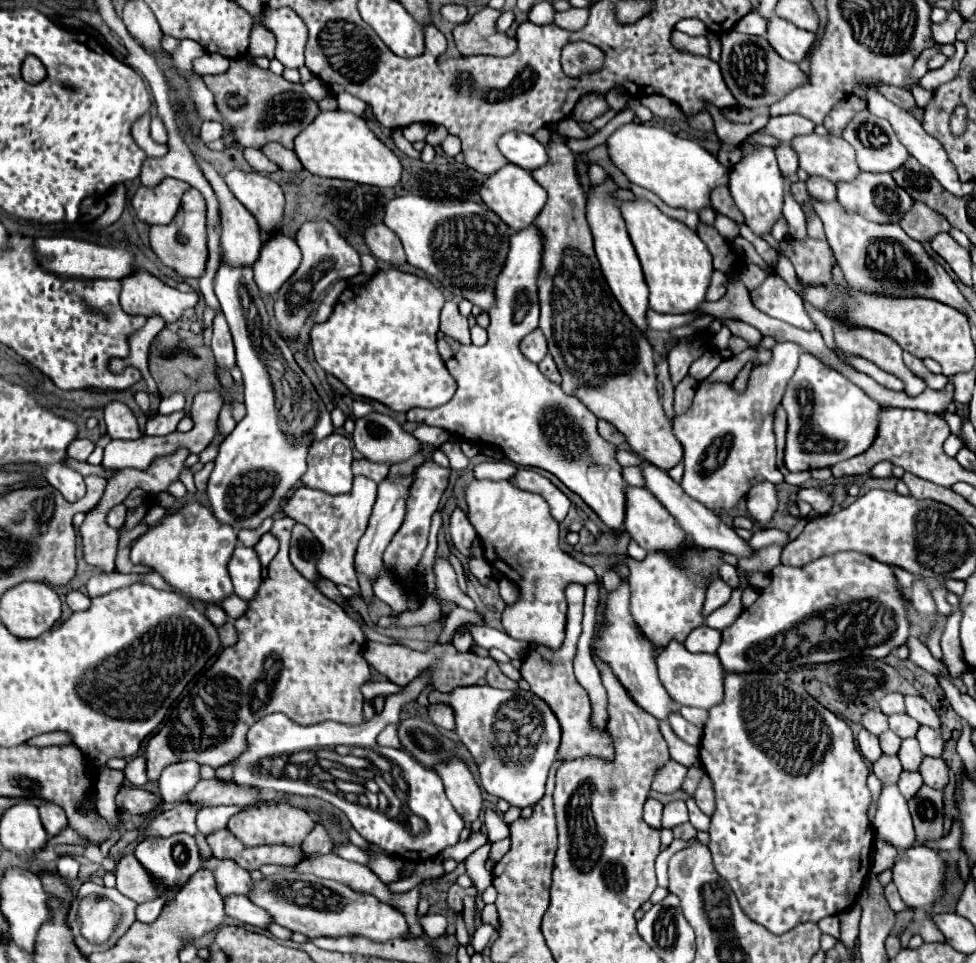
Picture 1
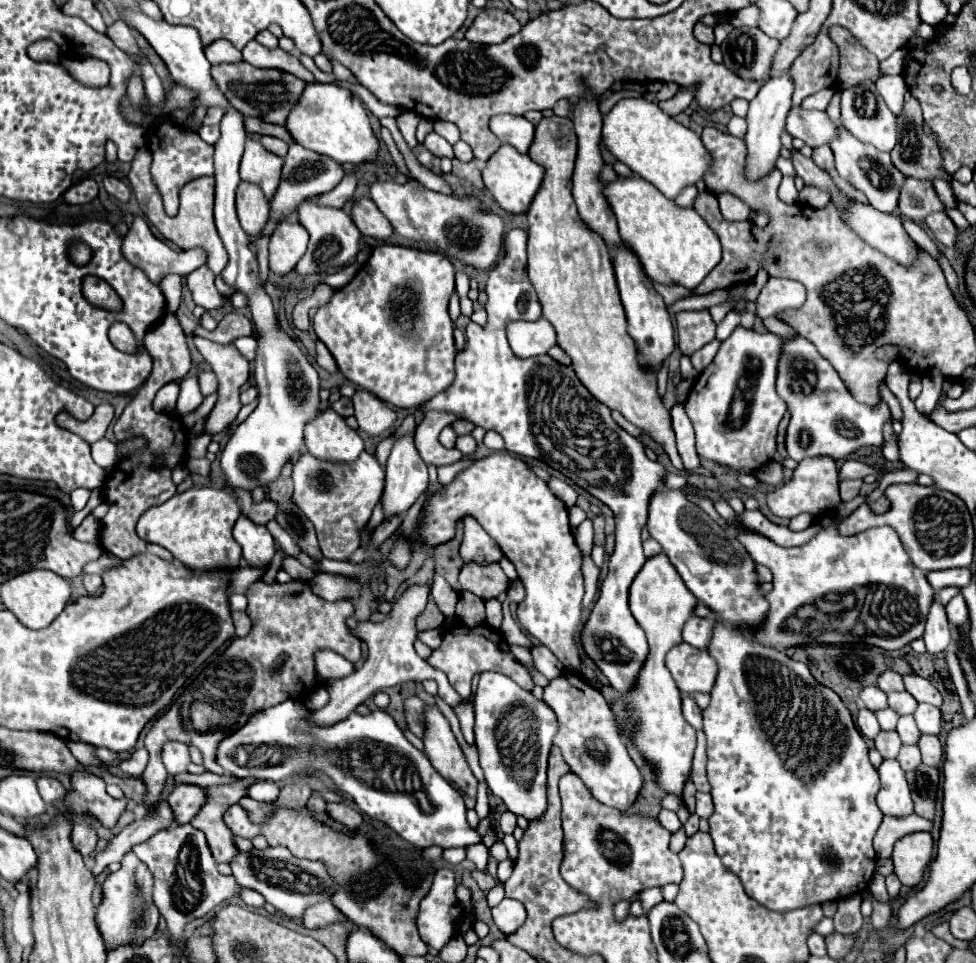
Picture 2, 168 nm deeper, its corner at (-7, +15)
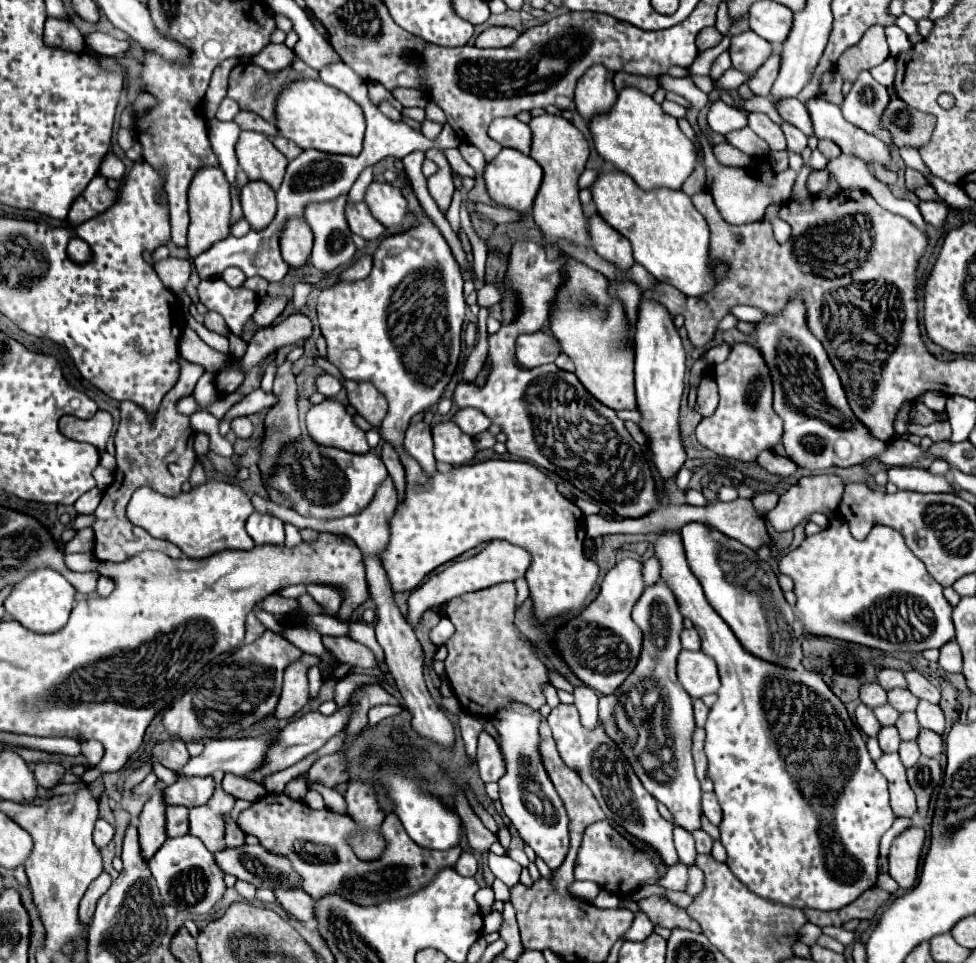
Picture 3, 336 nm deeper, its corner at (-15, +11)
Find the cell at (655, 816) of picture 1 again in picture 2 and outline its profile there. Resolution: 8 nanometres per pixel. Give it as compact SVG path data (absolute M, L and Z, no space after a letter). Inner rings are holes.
M660 809L660 815L658 815L658 821L668 829L668 831L678 831L680 829L680 821L678 821L678 815L670 809Z

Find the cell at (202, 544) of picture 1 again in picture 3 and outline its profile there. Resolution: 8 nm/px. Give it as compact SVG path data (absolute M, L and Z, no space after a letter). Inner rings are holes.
M206 481L176 497L164 497L150 487L138 487L128 503L128 519L146 529L152 537L166 539L192 559L210 557L224 549L252 549L254 541L246 533L244 523L254 511L250 493L240 485L226 481Z

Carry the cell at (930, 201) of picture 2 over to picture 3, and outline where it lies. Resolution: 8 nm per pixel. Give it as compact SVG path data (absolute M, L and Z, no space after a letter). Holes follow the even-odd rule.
M906 167L906 187L908 187L908 191L912 191L914 187L920 187L920 185L926 185L926 177L920 171Z

